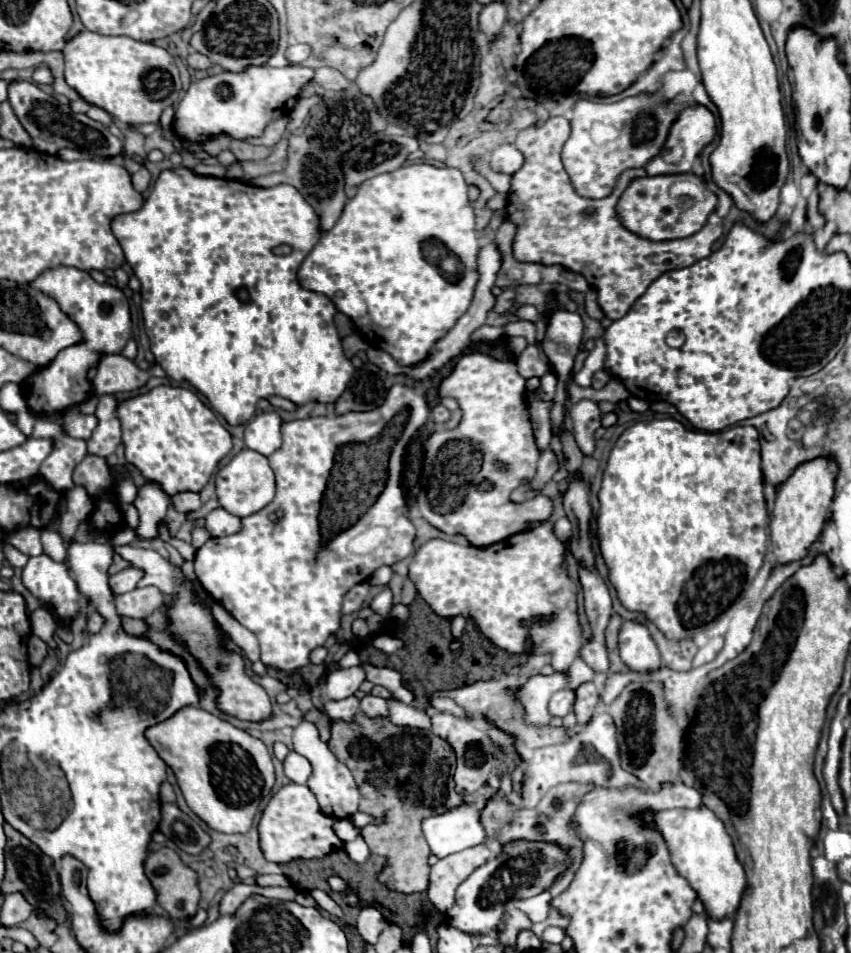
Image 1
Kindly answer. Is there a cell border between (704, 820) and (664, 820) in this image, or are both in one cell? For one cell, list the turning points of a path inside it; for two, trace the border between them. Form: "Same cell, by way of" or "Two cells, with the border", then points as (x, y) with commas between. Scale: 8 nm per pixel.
Same cell, by way of (698, 819), (678, 833)

